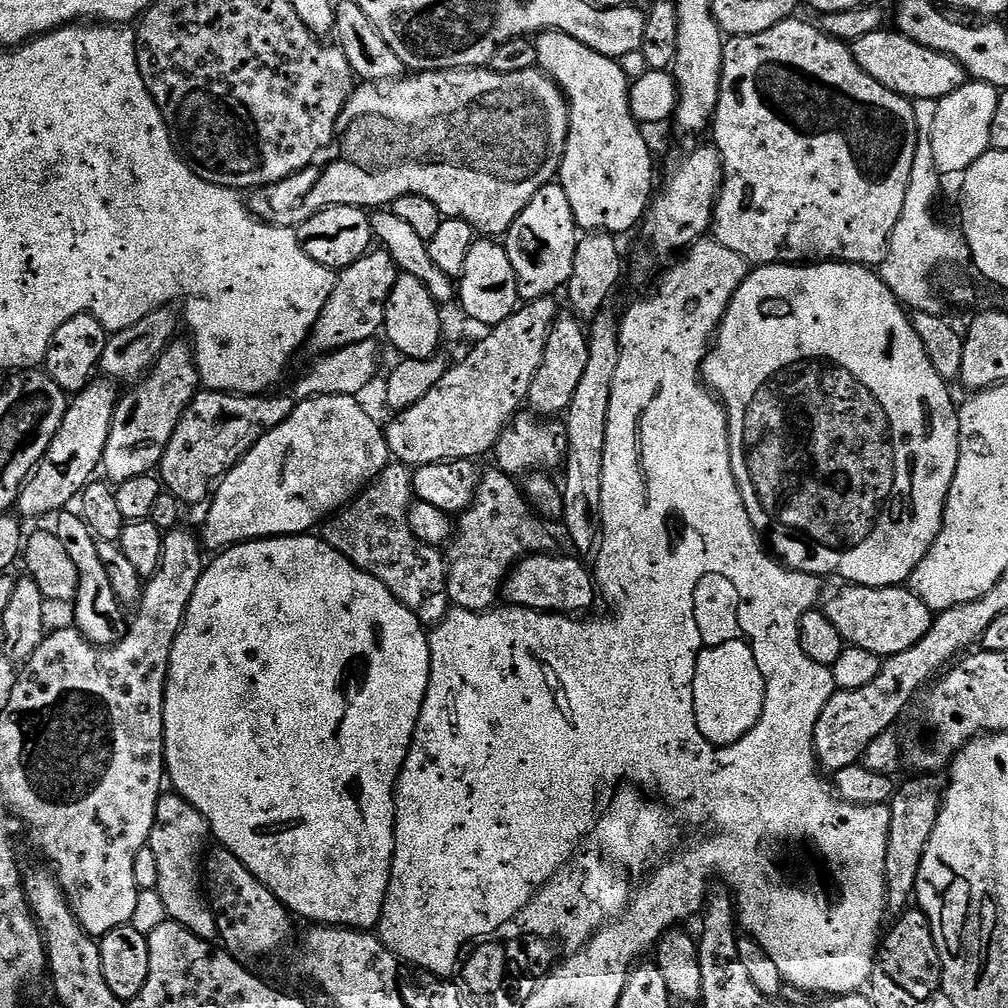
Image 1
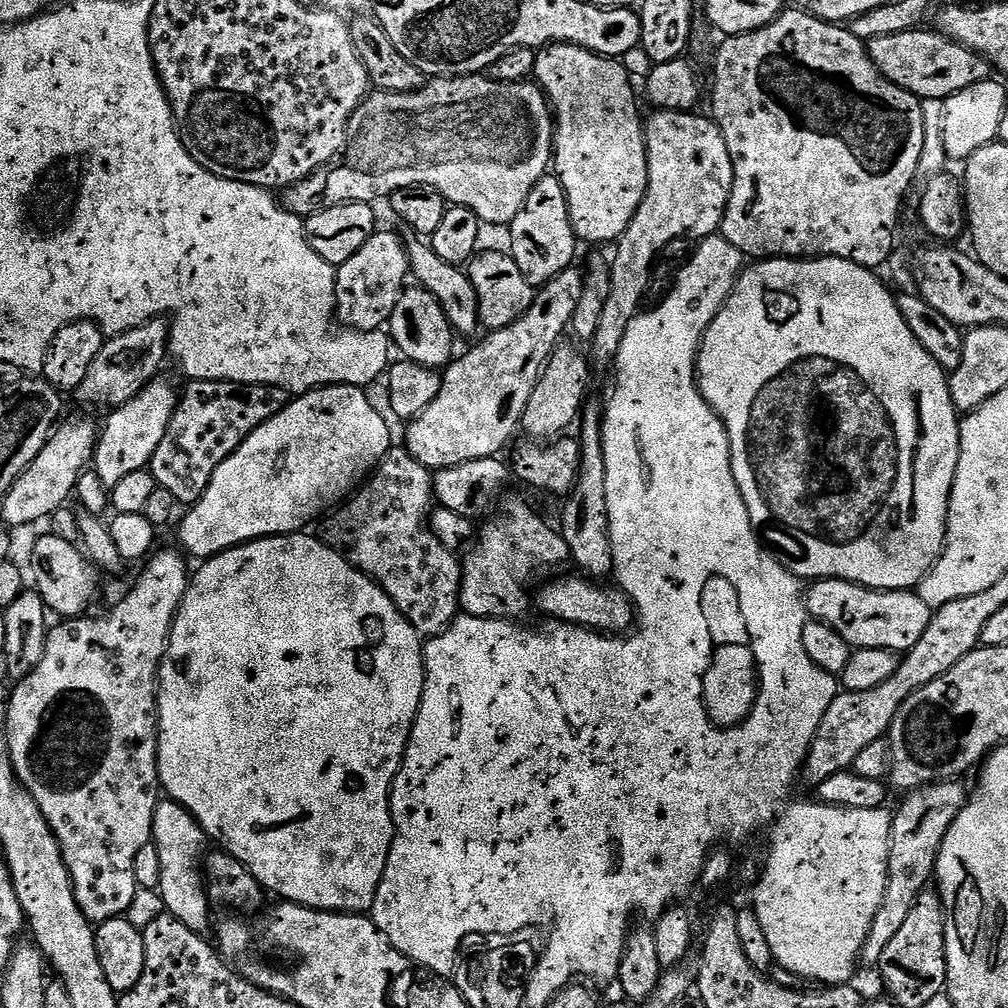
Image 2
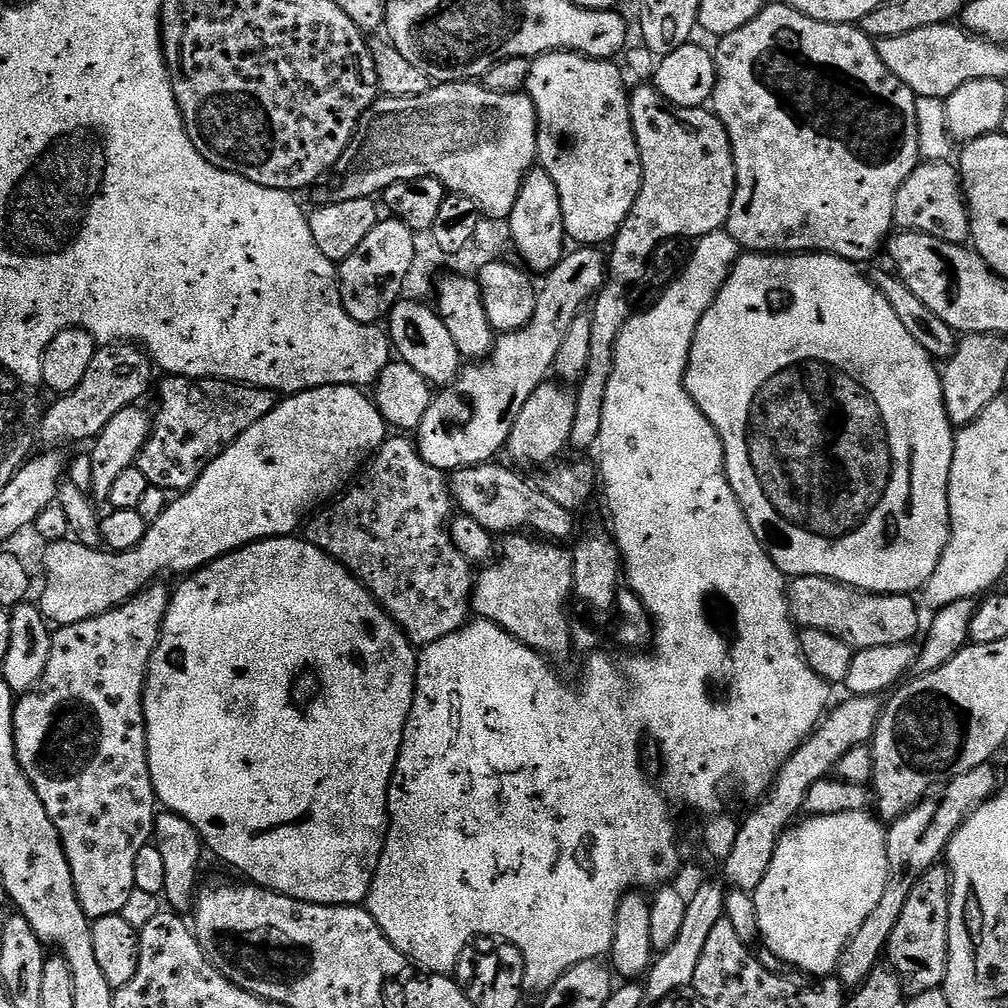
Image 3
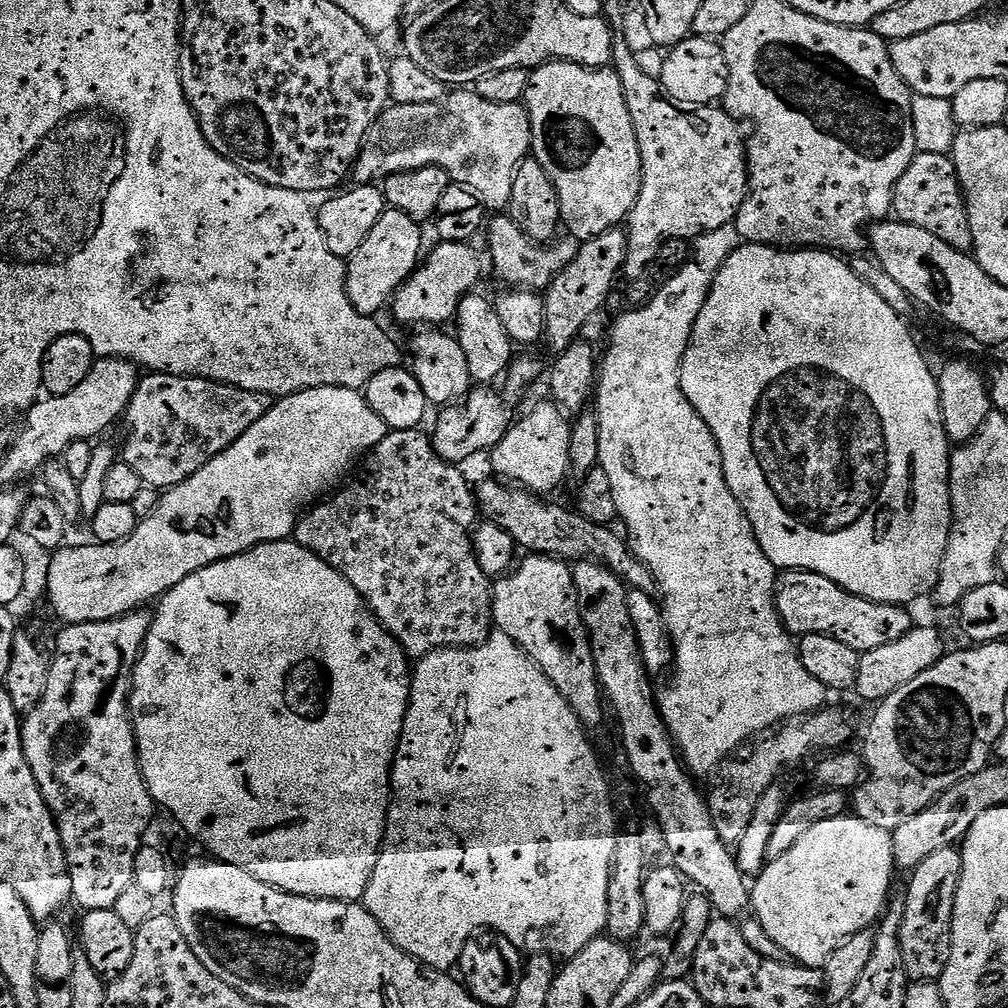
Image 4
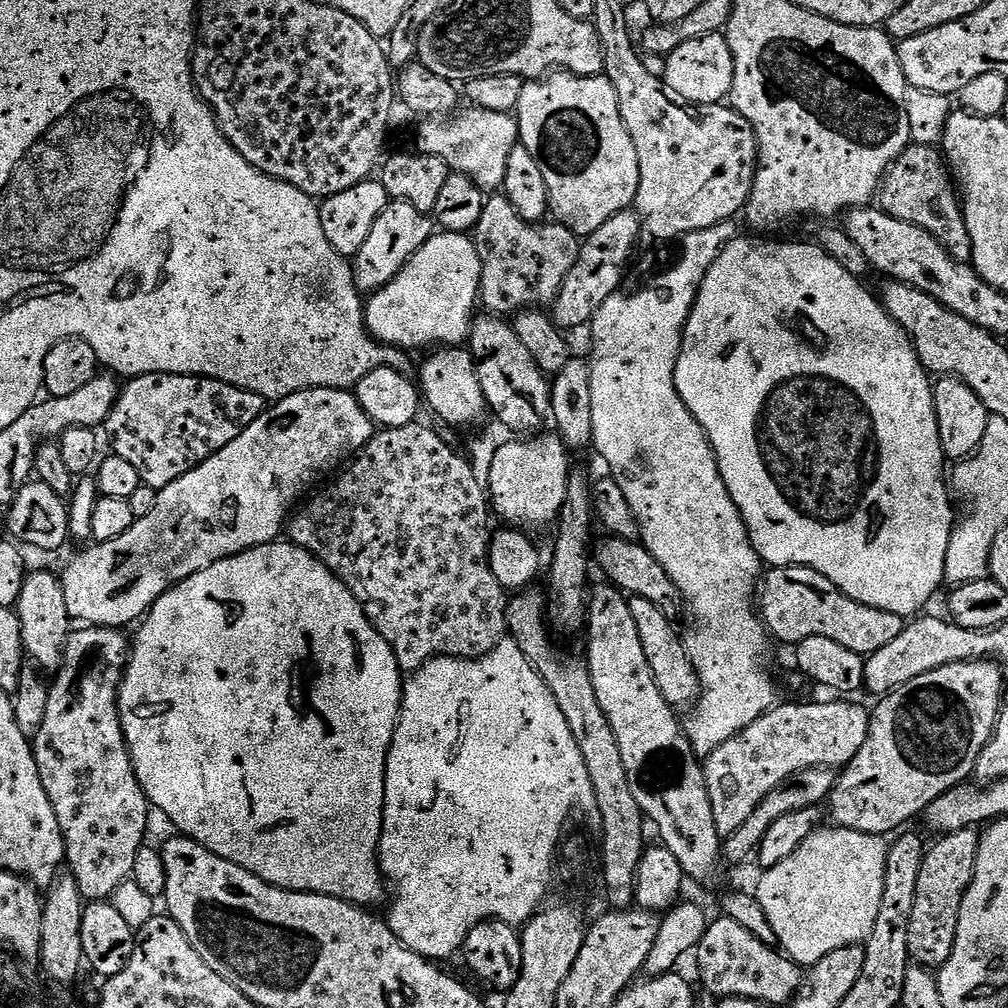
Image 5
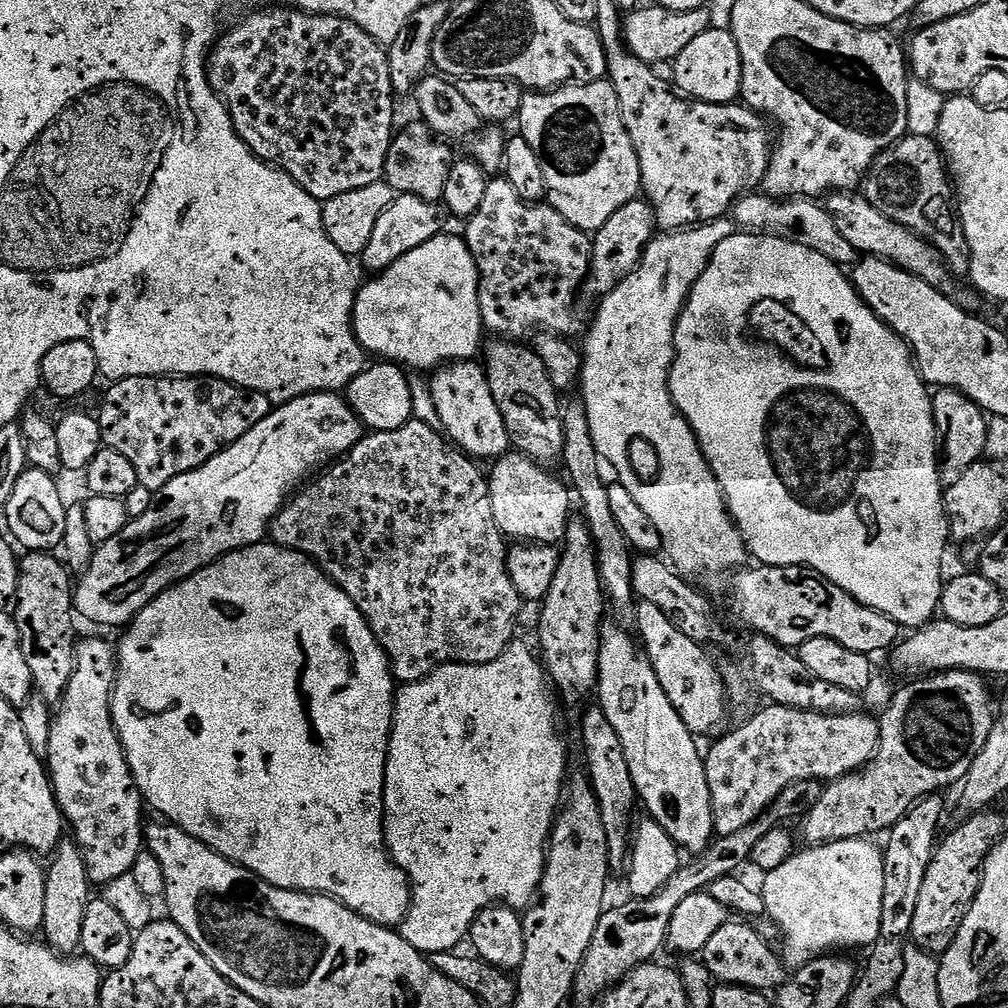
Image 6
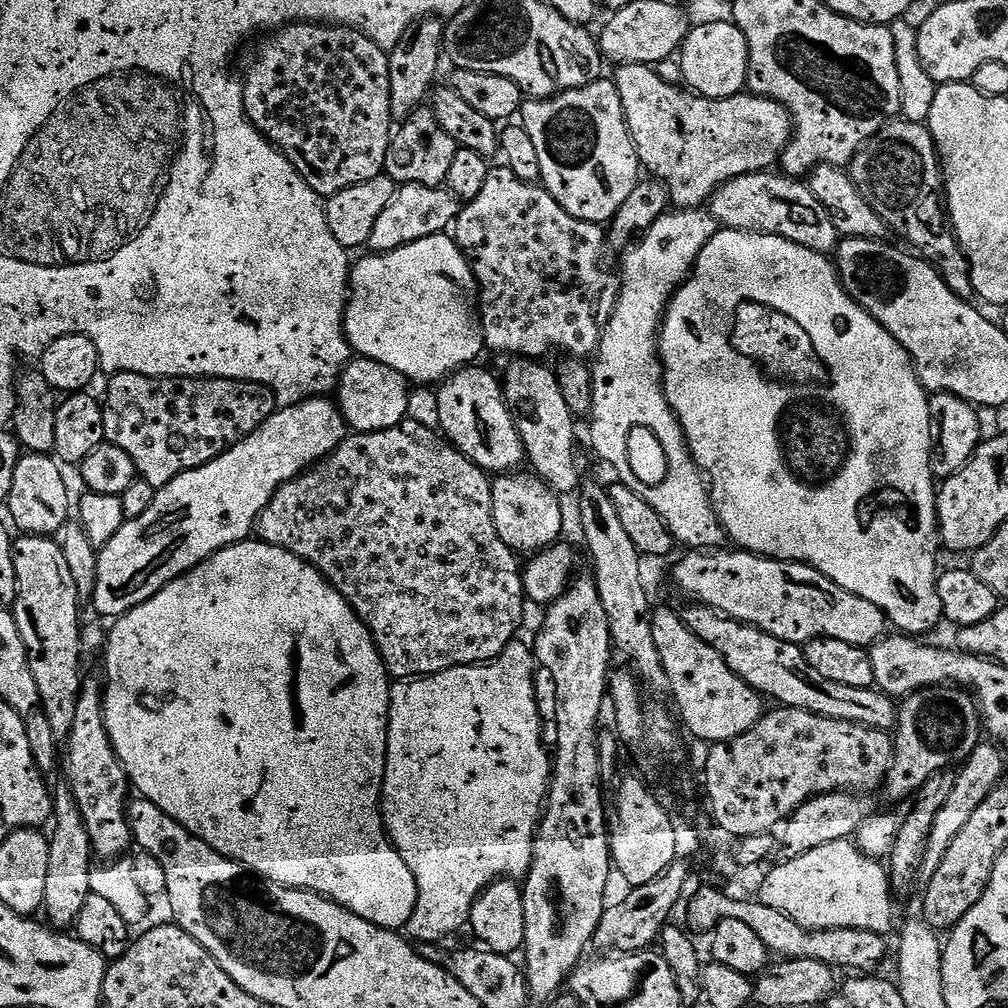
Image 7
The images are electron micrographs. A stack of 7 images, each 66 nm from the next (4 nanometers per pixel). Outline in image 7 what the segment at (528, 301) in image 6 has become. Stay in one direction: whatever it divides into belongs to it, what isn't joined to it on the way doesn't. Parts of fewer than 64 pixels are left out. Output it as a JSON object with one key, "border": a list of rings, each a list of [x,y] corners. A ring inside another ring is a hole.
{"border":[[[507,166],[489,167],[486,182],[482,190],[472,201],[465,203],[454,225],[454,239],[458,247],[464,251],[469,266],[476,279],[478,289],[478,307],[480,309],[480,325],[484,328],[484,342],[487,351],[505,352],[508,358],[544,358],[551,348],[561,348],[564,354],[572,358],[588,358],[600,347],[600,339],[604,327],[610,322],[612,311],[616,305],[616,295],[620,292],[620,281],[604,269],[604,251],[609,251],[610,240],[605,229],[599,224],[591,224],[585,220],[574,218],[558,206],[558,202],[539,183],[527,184],[514,174]]]}

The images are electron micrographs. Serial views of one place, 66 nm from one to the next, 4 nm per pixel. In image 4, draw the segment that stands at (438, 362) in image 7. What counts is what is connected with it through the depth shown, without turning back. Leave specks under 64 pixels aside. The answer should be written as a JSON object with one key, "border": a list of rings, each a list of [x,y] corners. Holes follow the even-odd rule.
{"border":[[[440,242],[437,245],[432,253],[427,253],[426,259],[412,273],[412,277],[401,286],[390,305],[390,312],[404,324],[444,326],[447,320],[448,323],[455,321],[462,298],[473,291],[480,280],[480,260],[471,248],[471,243]]]}

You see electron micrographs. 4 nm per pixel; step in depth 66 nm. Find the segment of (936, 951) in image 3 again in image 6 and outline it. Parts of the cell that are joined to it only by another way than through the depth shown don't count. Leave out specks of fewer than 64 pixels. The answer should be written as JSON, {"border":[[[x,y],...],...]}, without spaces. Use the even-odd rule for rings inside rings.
{"border":[[[996,810],[974,812],[964,819],[968,820],[962,821],[948,837],[945,835],[937,843],[930,858],[930,866],[926,870],[926,878],[922,881],[910,938],[924,952],[943,954],[950,950],[956,932],[962,926],[980,889],[986,858],[994,845],[1006,834],[1004,820]]]}

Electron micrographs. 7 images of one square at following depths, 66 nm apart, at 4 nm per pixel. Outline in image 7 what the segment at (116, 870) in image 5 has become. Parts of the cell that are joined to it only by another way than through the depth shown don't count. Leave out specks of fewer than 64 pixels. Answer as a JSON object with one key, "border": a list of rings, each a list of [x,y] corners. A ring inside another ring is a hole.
{"border":[[[96,680],[83,681],[78,708],[74,710],[74,726],[70,726],[70,734],[66,741],[66,764],[68,760],[68,776],[66,783],[72,788],[74,798],[78,802],[78,810],[82,814],[82,822],[86,822],[86,834],[90,836],[92,851],[101,861],[119,860],[129,847],[133,847],[132,828],[128,825],[128,806],[130,803],[130,781],[124,773],[122,762],[116,756],[114,746],[110,742],[110,734],[104,725],[104,688]]]}

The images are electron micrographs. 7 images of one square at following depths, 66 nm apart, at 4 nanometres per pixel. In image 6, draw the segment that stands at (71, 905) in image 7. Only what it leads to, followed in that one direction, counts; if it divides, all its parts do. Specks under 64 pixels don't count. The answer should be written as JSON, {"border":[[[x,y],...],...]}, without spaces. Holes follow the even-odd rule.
{"border":[[[71,838],[61,839],[49,860],[52,861],[47,861],[44,874],[46,903],[42,914],[42,940],[58,953],[76,954],[80,952],[82,921],[86,919],[86,906],[90,899],[86,862],[76,841]]]}

